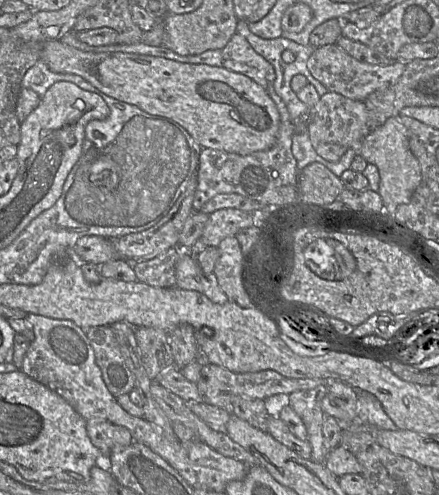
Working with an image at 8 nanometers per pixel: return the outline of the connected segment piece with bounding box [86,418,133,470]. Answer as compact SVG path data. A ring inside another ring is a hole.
M92 418L86 421L86 431L92 444L99 449L101 454L96 458L96 467L110 470L110 453L115 447L127 447L133 443L130 432L105 419Z

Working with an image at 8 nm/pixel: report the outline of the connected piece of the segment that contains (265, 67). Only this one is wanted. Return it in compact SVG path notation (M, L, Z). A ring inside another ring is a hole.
M234 34L226 46L221 50L224 60L241 62L255 68L258 74L267 82L271 83L275 79L273 66L260 56L240 34Z

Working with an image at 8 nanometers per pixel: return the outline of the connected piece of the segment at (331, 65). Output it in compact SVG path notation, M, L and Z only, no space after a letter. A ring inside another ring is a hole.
M330 44L313 49L307 68L327 91L352 100L364 101L372 92L395 83L402 75L405 64L402 60L393 60L389 65L368 64L355 59L336 44Z

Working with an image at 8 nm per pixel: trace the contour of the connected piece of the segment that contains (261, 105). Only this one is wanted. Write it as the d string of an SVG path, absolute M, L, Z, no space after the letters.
M51 40L42 44L40 60L55 73L81 76L104 94L137 106L141 110L167 117L182 128L202 147L239 155L248 155L270 149L277 140L280 115L267 91L249 77L230 71L223 66L188 64L162 57L123 52L85 52Z

